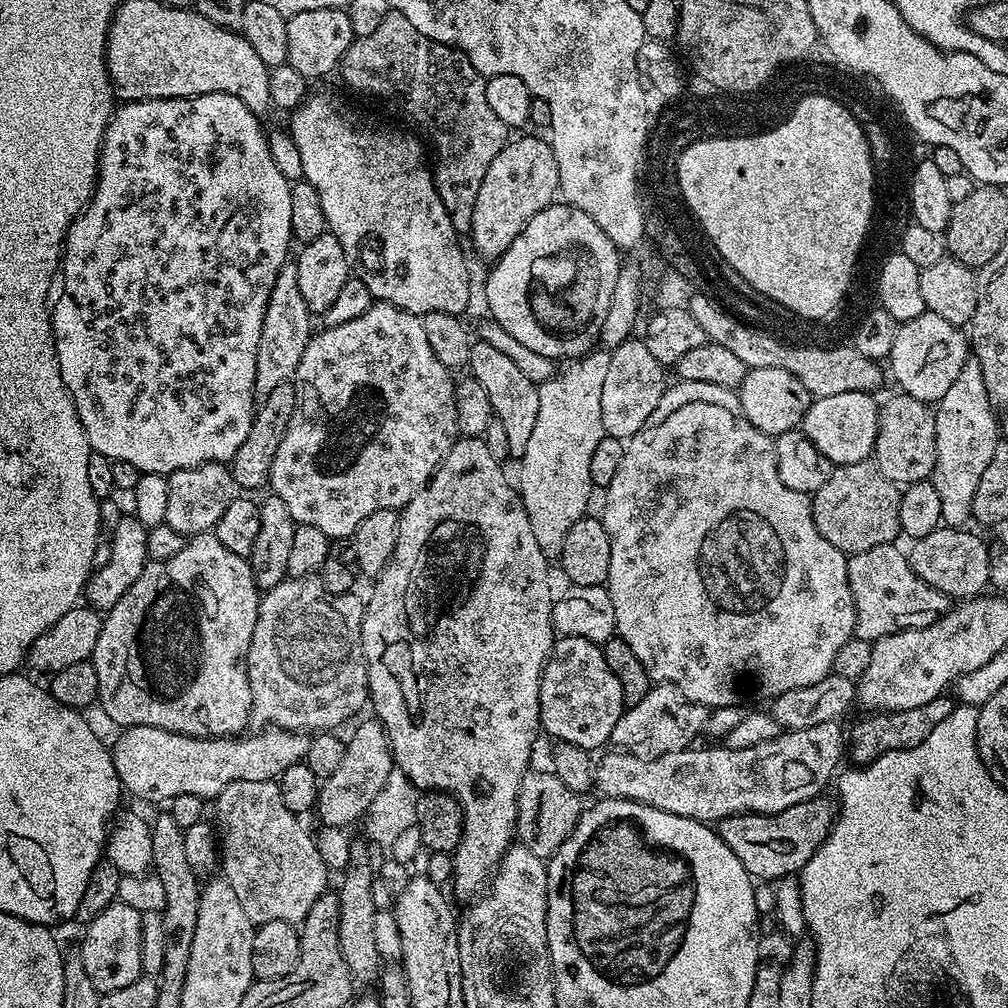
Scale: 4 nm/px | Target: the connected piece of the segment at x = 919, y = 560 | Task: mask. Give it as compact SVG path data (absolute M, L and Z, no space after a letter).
M941 526L915 541L911 545L912 552L910 548L914 574L918 574L922 582L934 586L934 590L942 590L942 594L957 601L981 595L989 587L992 552L982 537L968 531L964 528Z

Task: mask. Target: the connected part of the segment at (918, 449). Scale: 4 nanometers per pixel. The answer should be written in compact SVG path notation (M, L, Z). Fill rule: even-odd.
M903 394L895 395L883 401L880 410L874 463L880 473L897 486L907 486L932 475L936 461L936 418L925 401Z

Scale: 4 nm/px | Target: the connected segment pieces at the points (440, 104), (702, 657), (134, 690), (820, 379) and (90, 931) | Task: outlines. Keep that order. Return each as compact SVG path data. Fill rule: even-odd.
M389 10L386 14L386 18L382 18L382 23L374 29L374 34L366 34L365 36L358 36L353 39L352 45L346 50L346 54L340 60L340 67L338 69L338 76L341 76L342 79L345 80L346 83L349 84L350 87L353 88L356 92L361 92L364 96L373 96L376 100L393 100L394 103L397 104L398 107L401 108L402 111L405 112L406 115L409 116L410 119L413 120L414 123L417 124L418 127L421 128L419 131L423 133L426 137L428 135L427 143L430 145L432 143L432 148L436 151L436 164L434 160L434 167L432 168L432 177L436 179L436 189L438 190L438 194L442 198L442 206L446 206L446 214L450 214L450 222L455 226L457 233L464 234L469 231L472 227L472 215L474 214L474 202L478 202L478 190L482 186L482 178L486 178L486 170L490 170L490 162L494 162L494 158L498 158L498 154L504 149L504 145L508 143L510 139L510 130L506 127L501 120L494 114L494 110L490 110L490 102L486 102L486 77L482 75L479 70L476 69L475 66L470 62L470 58L464 52L461 52L459 48L451 45L451 44L443 44L442 42L434 42L434 38L426 38L426 34L422 34L422 30L416 29L412 23L406 18L406 14L398 14L397 12Z
M680 380L676 385L665 387L662 394L662 402L658 402L654 414L646 418L646 426L638 430L624 445L624 457L622 463L618 465L618 474L614 474L614 482L603 493L604 496L604 513L602 519L606 526L606 534L610 538L610 574L606 581L606 587L610 594L610 600L614 604L614 618L616 619L615 635L624 639L626 646L634 650L638 662L648 672L649 681L659 682L661 684L673 684L690 702L695 704L705 704L711 710L713 708L725 708L726 706L743 705L743 700L765 700L771 702L776 697L786 694L788 690L798 690L798 686L814 686L814 682L822 682L822 678L833 675L832 667L834 658L842 646L846 646L848 640L853 639L856 631L856 611L854 610L854 598L850 594L850 582L848 581L848 556L838 550L838 546L830 546L822 534L818 534L818 526L814 526L812 517L812 502L809 493L790 490L786 482L778 476L778 462L776 461L776 441L773 437L768 436L758 426L754 426L742 414L742 402L739 395L731 388L714 386L710 382L690 382L689 380Z
M202 532L191 537L178 554L165 560L149 560L144 565L142 574L134 578L130 590L114 602L112 608L107 609L102 619L102 634L98 634L98 642L92 651L91 664L94 674L98 674L98 708L101 708L114 723L120 724L121 729L134 726L158 726L162 730L177 732L183 736L196 736L200 740L207 740L217 736L239 736L252 716L252 695L250 694L250 678L248 677L248 654L250 652L250 638L254 636L254 622L258 620L258 606L262 590L254 582L252 565L247 559L234 550L226 550L222 542L212 532Z
M716 318L712 324L714 324L714 328L710 328L710 324L708 324L708 329L706 329L711 343L726 346L726 350L731 350L748 369L774 366L782 370L790 370L790 374L794 374L794 378L798 378L798 382L802 382L802 386L806 386L806 390L812 393L813 397L846 394L847 392L872 392L880 384L881 365L875 360L865 363L865 358L861 359L855 352L788 352L784 348L780 348L779 344L760 337L760 333L752 332L752 330L748 330L748 338L720 338L728 332L734 332L732 320Z
M116 899L98 918L83 925L84 937L80 940L78 951L82 958L82 966L90 982L94 982L94 990L101 994L110 990L122 990L122 986L130 986L130 982L140 979L142 975L142 918L141 912L134 906L126 906Z

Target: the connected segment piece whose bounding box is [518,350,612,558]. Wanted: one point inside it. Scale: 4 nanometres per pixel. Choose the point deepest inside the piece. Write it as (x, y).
(553, 485)

